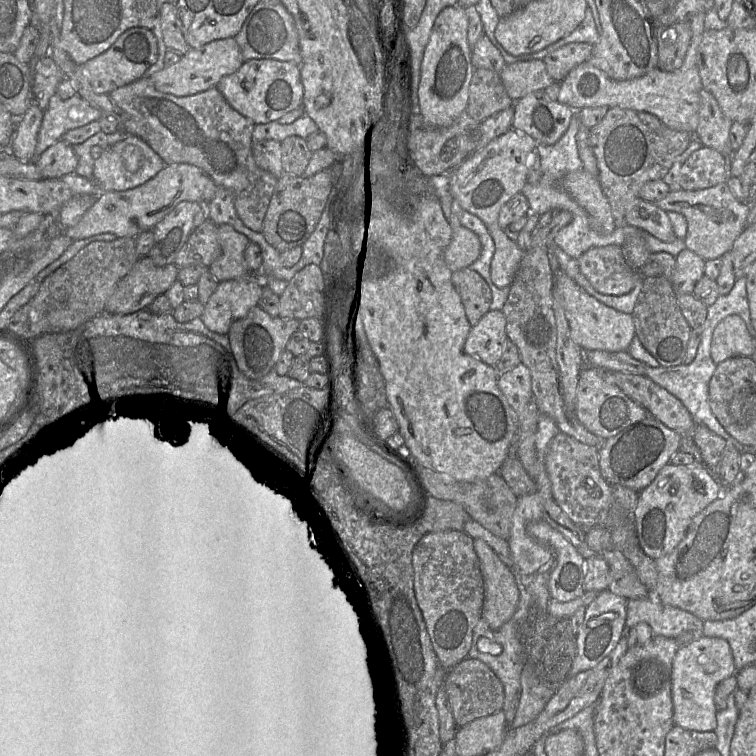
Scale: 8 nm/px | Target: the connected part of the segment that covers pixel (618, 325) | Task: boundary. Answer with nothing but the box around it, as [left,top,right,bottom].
[555,268,635,352]

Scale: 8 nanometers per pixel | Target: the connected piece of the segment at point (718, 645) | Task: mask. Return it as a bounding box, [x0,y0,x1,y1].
[671,636,736,732]

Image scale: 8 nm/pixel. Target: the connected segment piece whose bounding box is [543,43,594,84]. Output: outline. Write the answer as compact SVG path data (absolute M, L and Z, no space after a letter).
M570 43L553 51L543 60L548 74L560 84L573 68L589 60L593 49L588 43Z

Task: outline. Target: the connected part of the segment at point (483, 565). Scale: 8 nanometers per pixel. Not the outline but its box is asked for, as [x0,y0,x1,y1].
[473,538,520,630]

